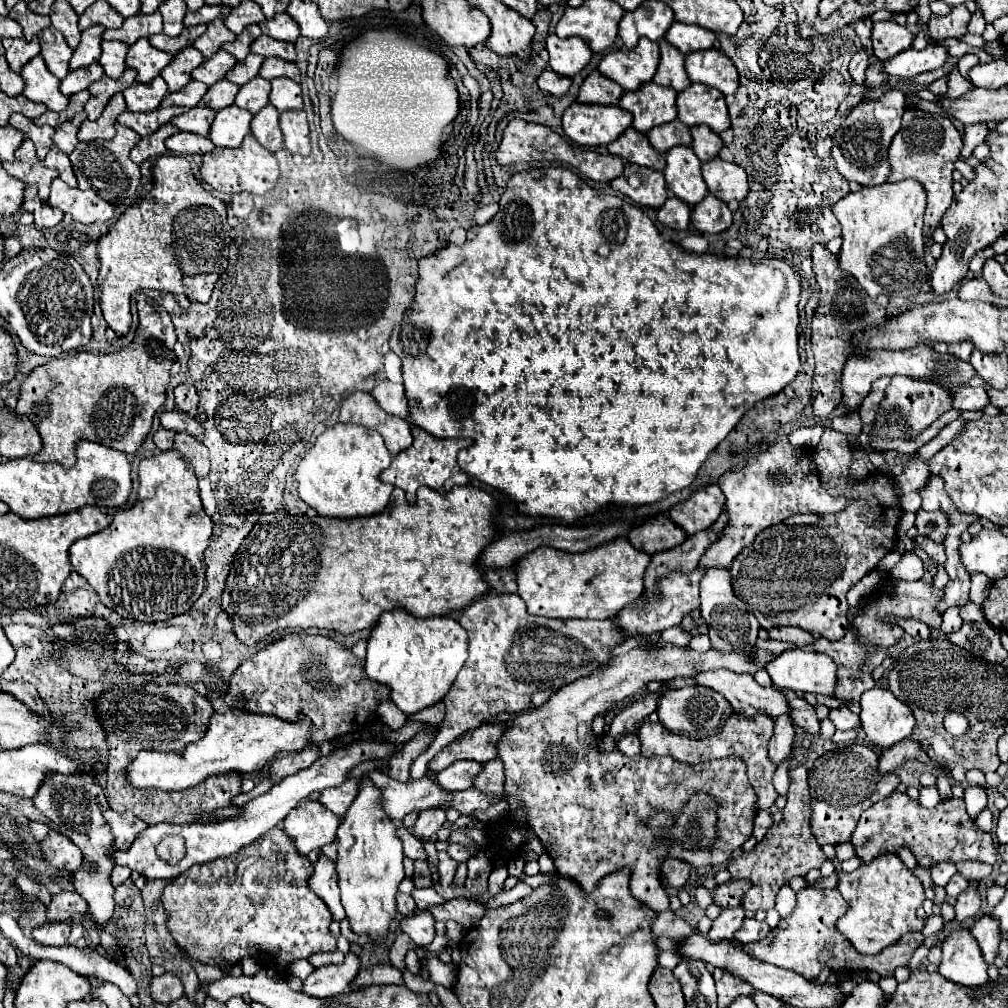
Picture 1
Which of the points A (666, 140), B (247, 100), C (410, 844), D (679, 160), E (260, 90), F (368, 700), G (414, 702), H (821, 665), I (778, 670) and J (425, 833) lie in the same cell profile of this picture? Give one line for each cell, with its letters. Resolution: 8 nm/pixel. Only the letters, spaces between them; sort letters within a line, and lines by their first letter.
A
B E
C
D
F
G
H I
J

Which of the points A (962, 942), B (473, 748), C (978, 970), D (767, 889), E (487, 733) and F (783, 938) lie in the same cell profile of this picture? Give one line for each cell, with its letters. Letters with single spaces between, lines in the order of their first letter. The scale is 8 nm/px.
A C
B E
D
F

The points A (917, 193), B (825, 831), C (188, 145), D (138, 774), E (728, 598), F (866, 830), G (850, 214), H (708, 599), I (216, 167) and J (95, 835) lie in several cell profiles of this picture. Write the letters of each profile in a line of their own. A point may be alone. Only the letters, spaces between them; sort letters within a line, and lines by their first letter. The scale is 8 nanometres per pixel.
A G
B
C
D
E H
F
I
J

